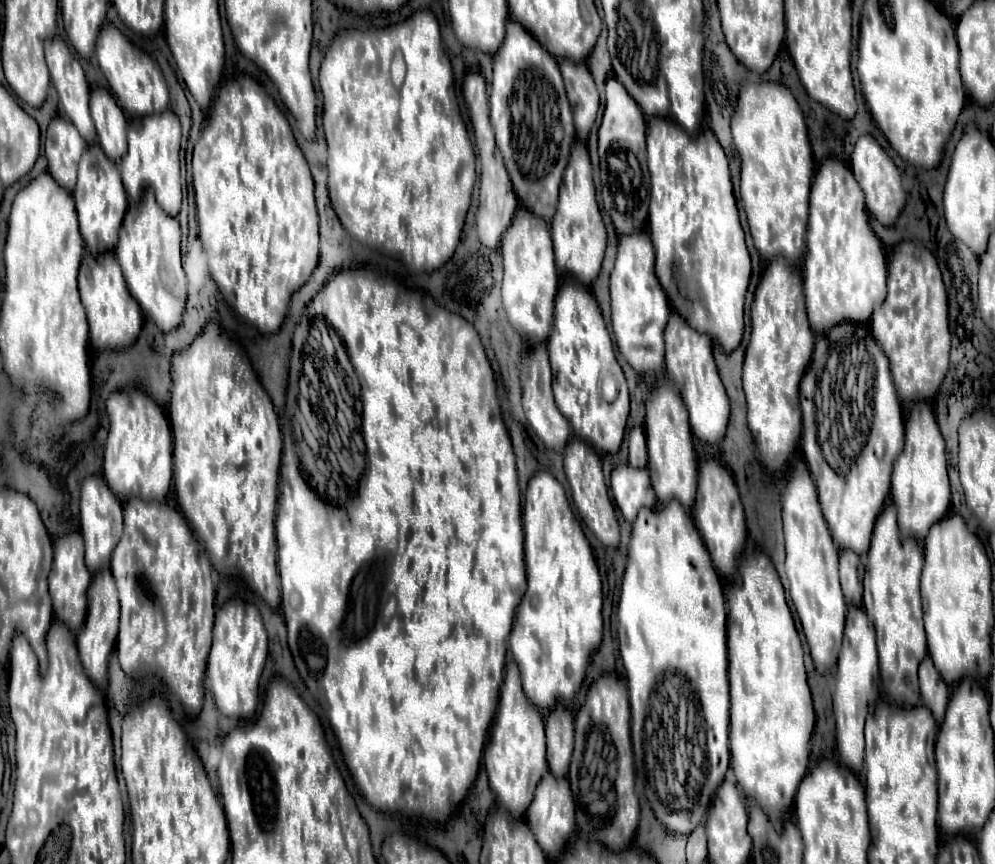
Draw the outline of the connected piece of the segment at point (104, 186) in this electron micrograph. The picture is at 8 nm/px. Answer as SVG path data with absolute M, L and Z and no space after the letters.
M91 144L91 148L85 148L81 162L79 162L79 178L77 186L73 190L73 198L77 204L77 216L79 216L79 228L81 236L85 240L87 250L93 254L101 254L105 250L113 250L117 242L117 230L121 226L121 220L127 210L127 192L123 192L123 182L119 176L119 170L113 160L107 160L103 156L103 150L99 144Z

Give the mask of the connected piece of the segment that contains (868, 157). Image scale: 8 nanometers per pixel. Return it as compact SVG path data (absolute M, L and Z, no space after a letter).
M863 134L857 140L855 150L851 154L851 170L853 170L861 190L865 192L867 212L883 224L893 224L897 220L901 208L905 206L905 192L903 192L903 184L901 184L901 174L899 174L899 168L895 166L895 162L891 160L891 156L883 150L883 146L871 134Z

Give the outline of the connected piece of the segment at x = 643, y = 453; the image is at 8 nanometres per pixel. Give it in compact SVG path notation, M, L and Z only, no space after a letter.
M635 428L629 434L629 464L635 468L647 466L647 442L643 428Z

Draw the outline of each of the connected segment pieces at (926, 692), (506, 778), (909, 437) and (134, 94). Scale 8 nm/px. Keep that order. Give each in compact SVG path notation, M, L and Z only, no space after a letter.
M925 656L919 666L919 684L921 684L921 698L923 704L931 708L937 722L943 720L947 700L949 700L949 686L939 676L939 670L935 668L931 656Z
M509 662L505 666L497 716L489 744L485 748L485 770L489 776L489 786L497 796L497 802L505 806L513 818L525 816L533 800L535 786L547 772L545 720L543 716L539 716L539 708L531 708L531 700L523 696L523 684L519 684L519 668L515 662Z
M917 400L905 422L905 448L893 464L891 476L891 496L897 506L897 522L901 536L923 540L931 524L941 520L951 504L949 476L947 476L947 458L945 444L939 432L939 424L935 424L935 410L927 400Z
M105 22L103 32L99 32L99 44L95 44L95 56L111 86L111 92L117 96L119 106L125 108L129 114L157 114L169 106L167 84L157 62L141 48L131 44L123 36L123 32L111 26L109 22Z

